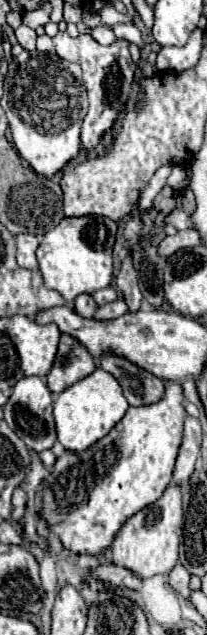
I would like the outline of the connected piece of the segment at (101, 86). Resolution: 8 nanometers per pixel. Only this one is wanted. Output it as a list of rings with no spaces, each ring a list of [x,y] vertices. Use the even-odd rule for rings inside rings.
[[[59,32],[53,38],[53,44],[55,44],[55,52],[59,58],[77,62],[83,68],[83,84],[85,84],[87,96],[89,96],[89,110],[87,110],[87,116],[85,116],[83,128],[81,128],[81,144],[87,152],[93,152],[93,148],[113,128],[115,120],[127,108],[125,104],[133,96],[135,64],[129,54],[128,41],[116,40],[110,46],[102,46],[97,44],[89,34],[79,34],[77,38],[71,38],[67,32]]]

